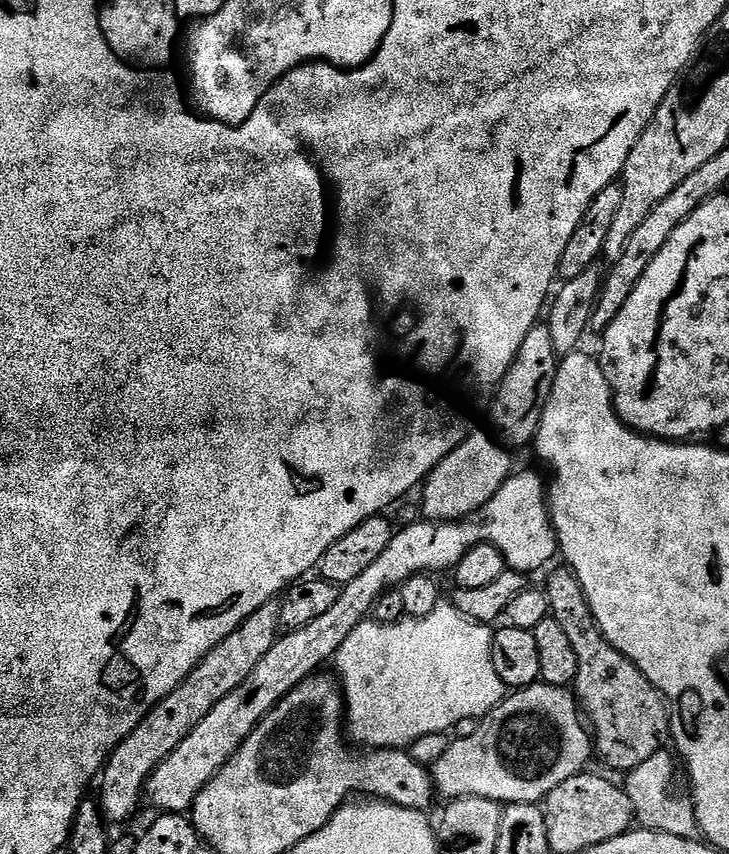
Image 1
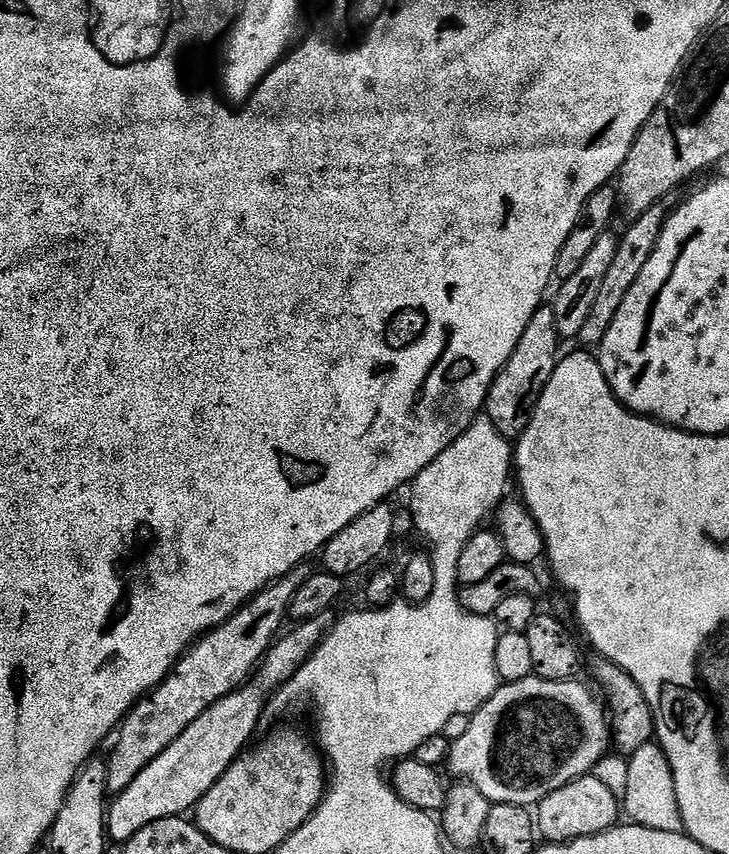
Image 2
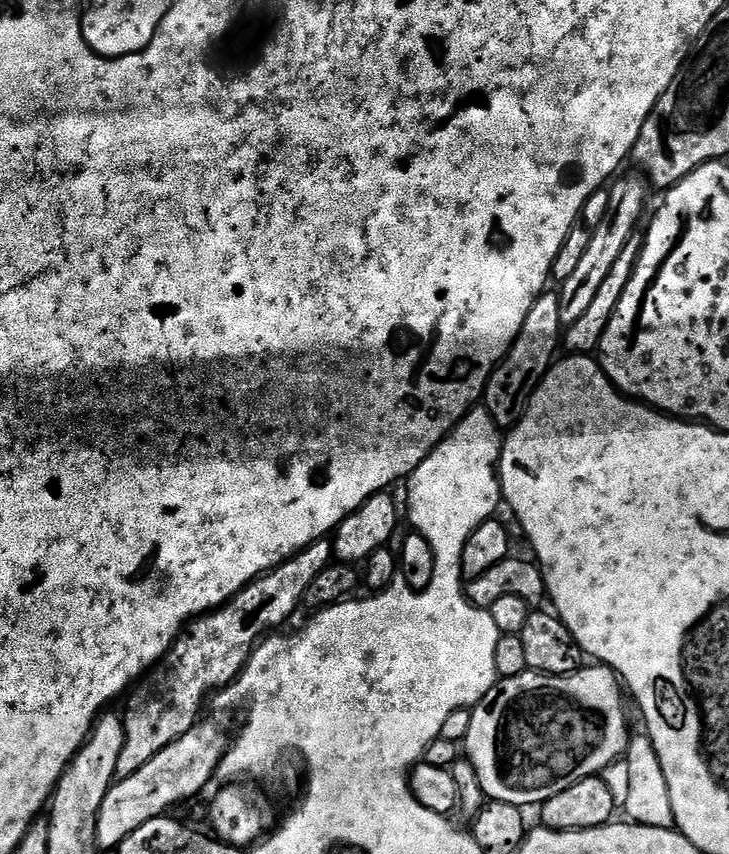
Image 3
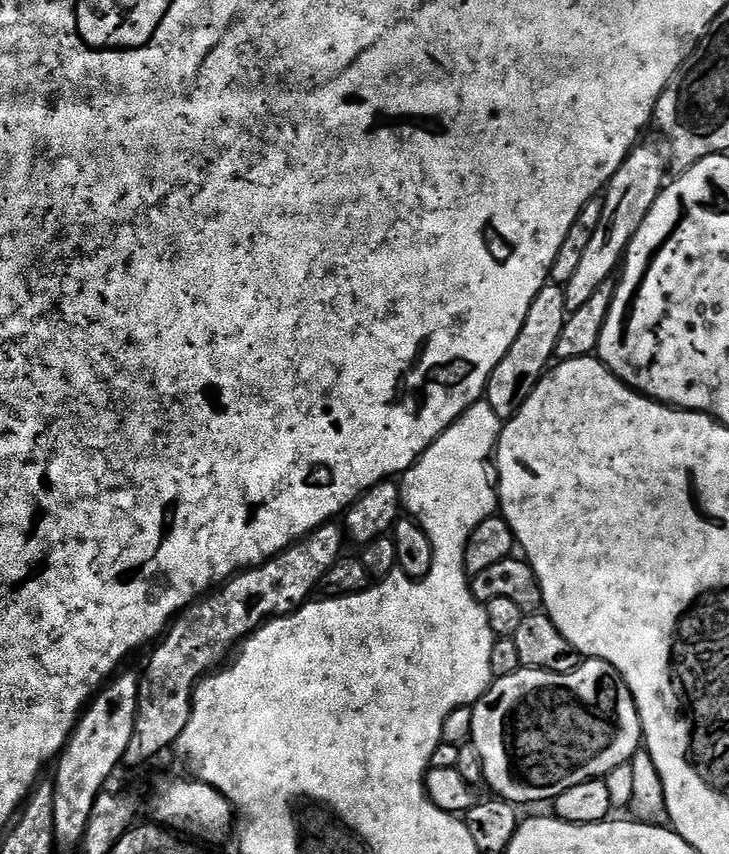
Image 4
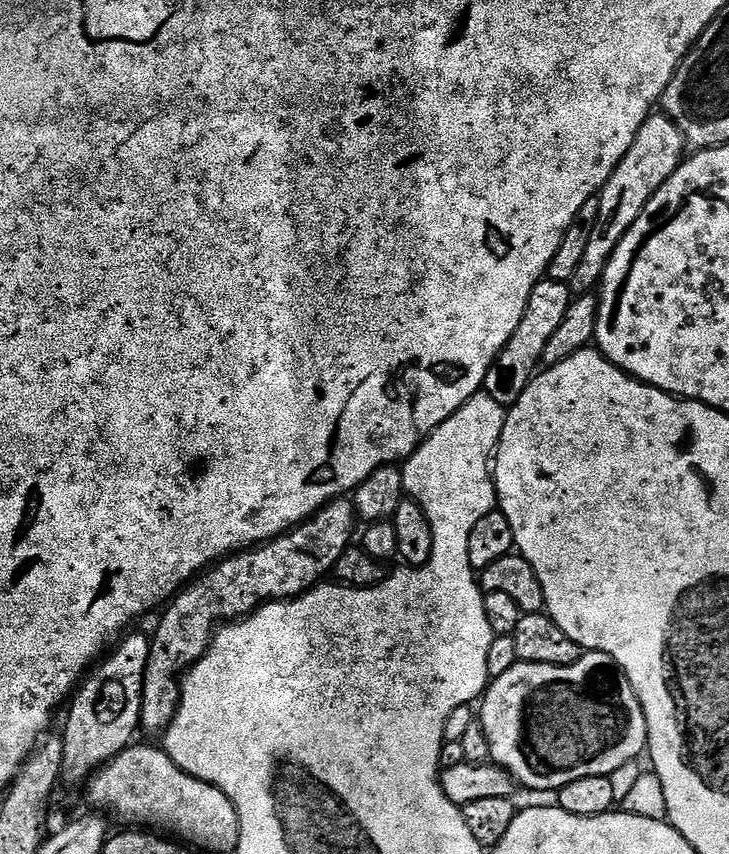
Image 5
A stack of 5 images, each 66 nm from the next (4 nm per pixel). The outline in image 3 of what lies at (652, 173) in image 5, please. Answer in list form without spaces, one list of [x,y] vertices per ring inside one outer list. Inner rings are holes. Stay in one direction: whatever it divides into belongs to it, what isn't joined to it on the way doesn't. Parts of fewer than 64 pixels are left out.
[[[621,175],[611,185],[606,214],[598,230],[594,230],[594,238],[590,238],[590,246],[586,249],[586,255],[581,258],[578,267],[574,269],[574,274],[570,274],[570,278],[566,278],[559,285],[560,313],[565,326],[578,322],[578,318],[582,318],[586,310],[590,310],[590,302],[593,301],[594,294],[598,294],[602,282],[606,282],[606,277],[610,275],[614,262],[618,262],[618,254],[622,254],[622,246],[626,246],[626,238],[630,238],[630,234],[638,231],[639,224],[636,223],[639,222],[640,215],[644,212],[644,199],[647,198],[649,189],[639,175],[636,175],[637,177],[623,176]]]

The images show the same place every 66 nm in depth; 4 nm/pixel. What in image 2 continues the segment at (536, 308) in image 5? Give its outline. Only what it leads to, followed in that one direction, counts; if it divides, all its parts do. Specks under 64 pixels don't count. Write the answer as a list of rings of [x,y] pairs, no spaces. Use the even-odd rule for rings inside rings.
[[[542,306],[530,318],[526,330],[522,330],[522,338],[518,338],[518,346],[514,346],[514,354],[502,366],[500,373],[488,391],[486,418],[510,442],[520,439],[521,434],[532,417],[542,390],[546,390],[546,382],[550,382],[550,374],[554,374],[558,361],[561,359],[560,343],[562,337],[556,325],[556,309]]]

